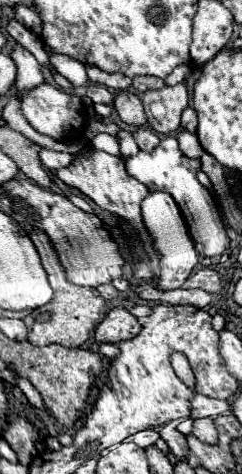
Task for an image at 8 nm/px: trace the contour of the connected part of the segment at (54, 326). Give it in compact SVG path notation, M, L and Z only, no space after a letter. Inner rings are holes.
M34 227L34 229L30 229L28 235L38 249L41 263L44 265L44 269L50 277L50 285L54 289L54 299L50 303L46 303L44 307L30 311L30 315L24 319L24 323L28 327L28 341L32 345L58 343L64 347L80 347L90 337L90 333L96 329L96 325L100 323L104 309L106 309L106 301L100 297L100 293L96 289L78 287L66 279L66 273L64 273L64 267L60 265L58 253L54 251L52 241L44 231Z

